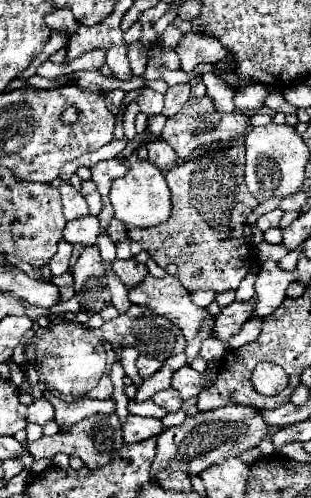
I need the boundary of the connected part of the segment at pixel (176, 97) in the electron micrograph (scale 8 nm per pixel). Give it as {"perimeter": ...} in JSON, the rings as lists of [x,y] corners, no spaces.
{"perimeter":[[[177,84],[177,86],[171,86],[167,92],[165,92],[165,108],[163,108],[163,116],[171,118],[175,116],[181,106],[189,100],[189,92],[191,92],[191,84]]]}

